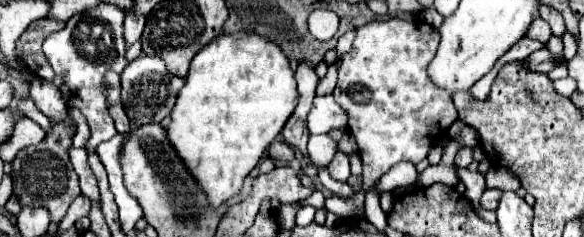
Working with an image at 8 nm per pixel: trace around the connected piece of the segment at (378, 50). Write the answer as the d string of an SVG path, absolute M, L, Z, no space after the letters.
M420 18L374 20L358 28L352 52L342 58L334 98L348 112L348 130L358 142L364 164L360 191L374 190L380 176L402 160L424 160L432 142L458 118L452 94L436 88L426 74L438 44L438 32Z

